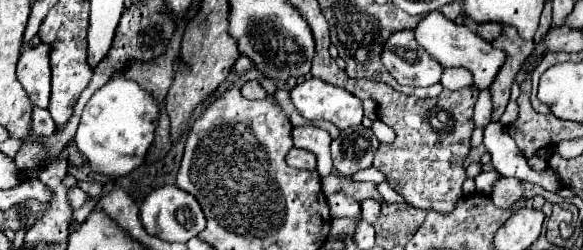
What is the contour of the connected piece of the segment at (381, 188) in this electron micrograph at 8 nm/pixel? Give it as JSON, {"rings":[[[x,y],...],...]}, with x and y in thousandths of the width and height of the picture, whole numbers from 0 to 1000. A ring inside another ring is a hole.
{"rings":[[[662,724],[650,732],[647,756],[664,812],[696,812],[691,788],[671,756]]]}

